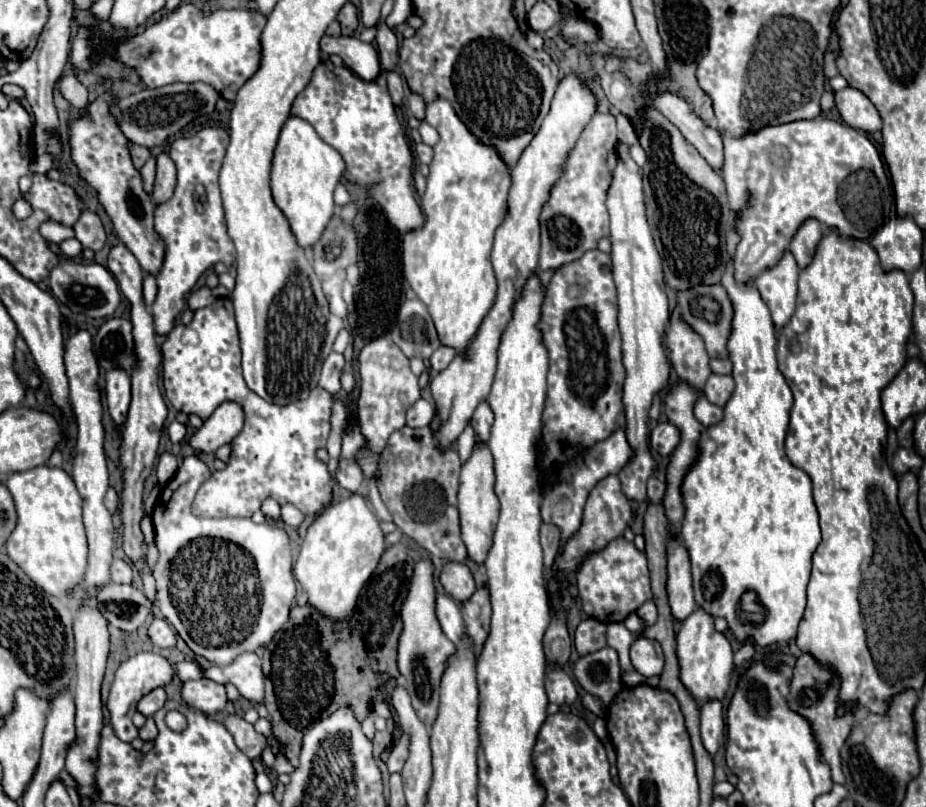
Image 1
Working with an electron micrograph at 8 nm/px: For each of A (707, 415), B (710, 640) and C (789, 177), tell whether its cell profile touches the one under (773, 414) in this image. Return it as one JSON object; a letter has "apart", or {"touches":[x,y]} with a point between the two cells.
{"A":{"touches":[718,421]},"B":{"touches":[706,611]},"C":{"touches":[735,254]}}

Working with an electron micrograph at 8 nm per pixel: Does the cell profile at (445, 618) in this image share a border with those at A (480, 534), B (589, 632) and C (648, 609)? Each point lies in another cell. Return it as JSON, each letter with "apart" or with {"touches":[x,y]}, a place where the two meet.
{"A":"apart","B":"apart","C":"apart"}

